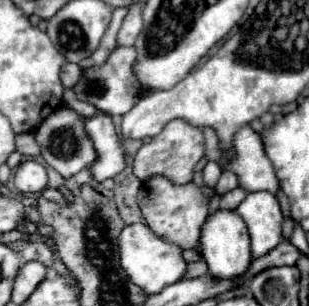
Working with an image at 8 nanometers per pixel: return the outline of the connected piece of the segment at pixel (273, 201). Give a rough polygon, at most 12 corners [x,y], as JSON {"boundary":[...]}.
{"boundary":[[251,192],[237,206],[253,258],[281,244],[283,214],[273,194]]}

